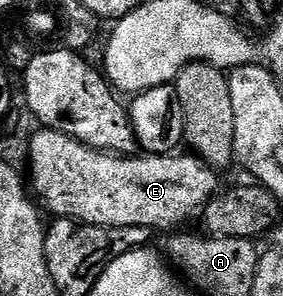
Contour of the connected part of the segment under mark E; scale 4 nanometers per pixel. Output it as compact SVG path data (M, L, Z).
M40 128L32 138L32 182L35 193L44 197L43 205L53 210L53 215L61 218L75 218L77 222L88 222L91 226L113 226L128 228L151 226L155 231L171 231L180 228L187 218L201 213L209 200L215 198L221 189L220 178L215 169L203 158L191 153L170 154L141 153L141 158L125 156L120 152L109 152L88 146L70 134L55 128Z

